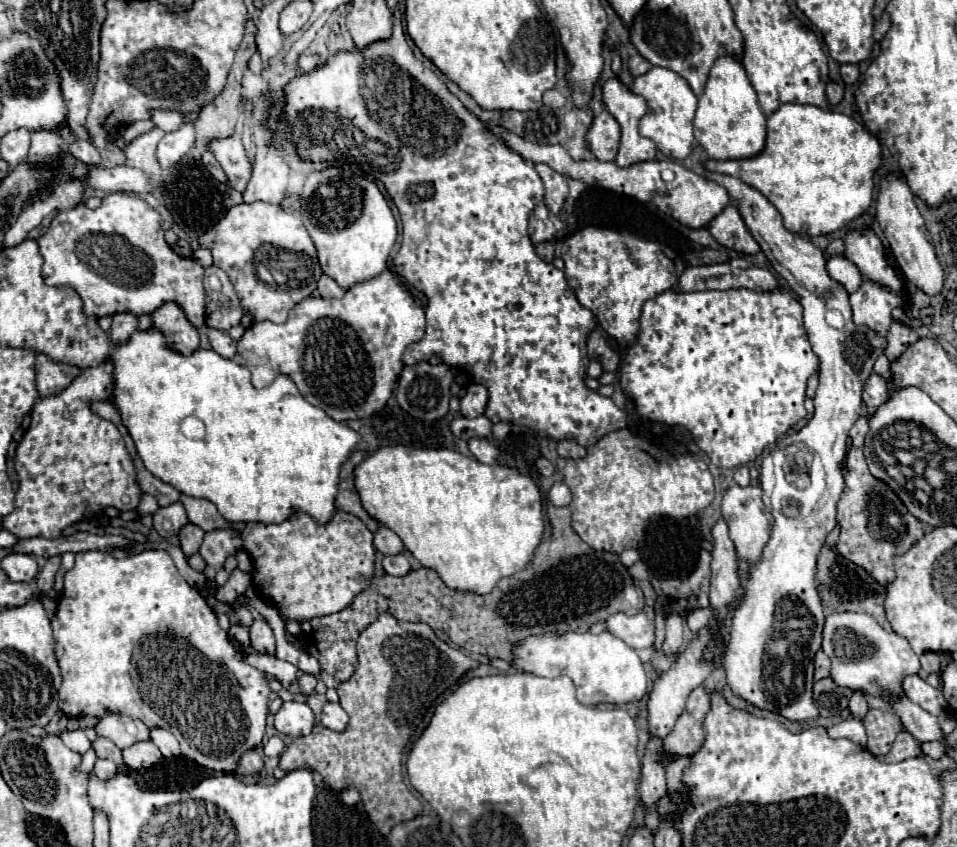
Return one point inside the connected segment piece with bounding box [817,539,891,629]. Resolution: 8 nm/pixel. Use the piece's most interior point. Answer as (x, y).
(843, 586)

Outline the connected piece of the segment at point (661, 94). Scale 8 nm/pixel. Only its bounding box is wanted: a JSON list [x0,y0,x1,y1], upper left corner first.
[631,67,697,161]

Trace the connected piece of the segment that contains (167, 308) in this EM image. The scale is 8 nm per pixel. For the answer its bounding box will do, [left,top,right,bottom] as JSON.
[151,303,199,355]

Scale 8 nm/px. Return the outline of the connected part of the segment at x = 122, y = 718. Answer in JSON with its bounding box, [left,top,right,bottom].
[95,713,149,749]

